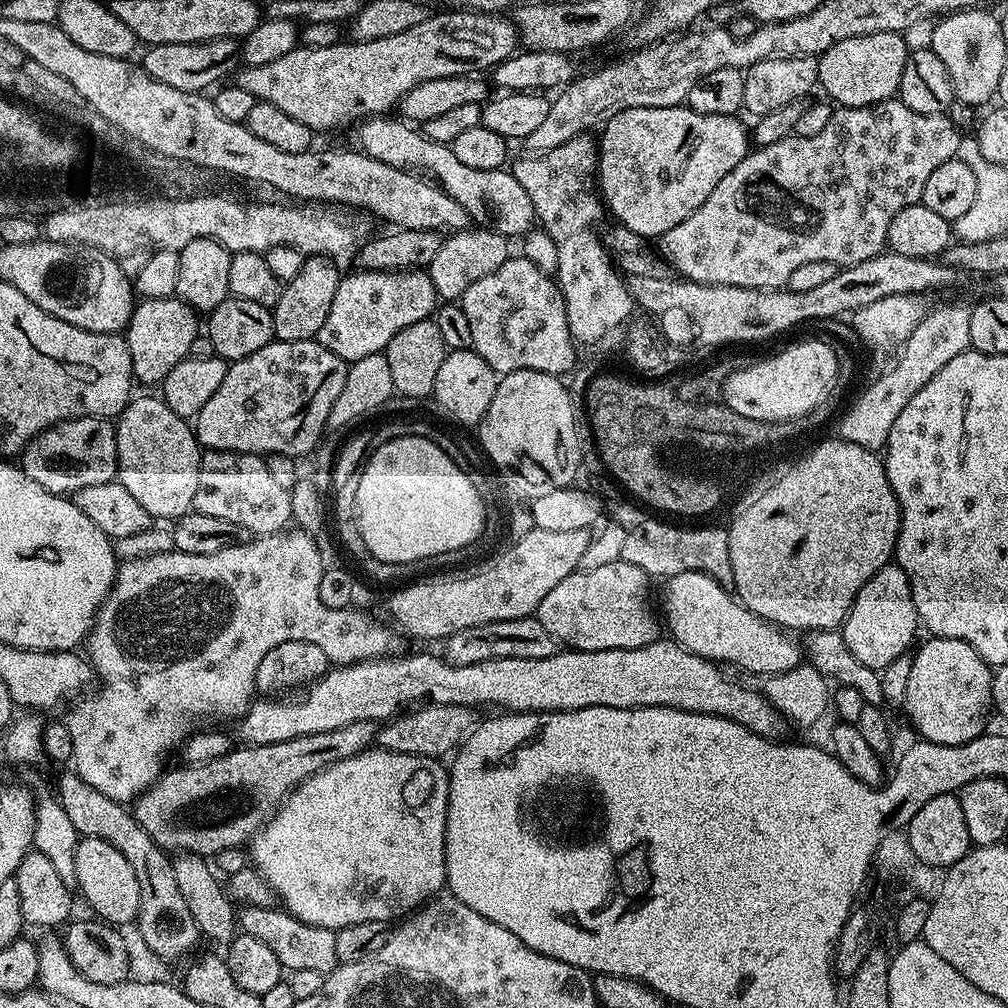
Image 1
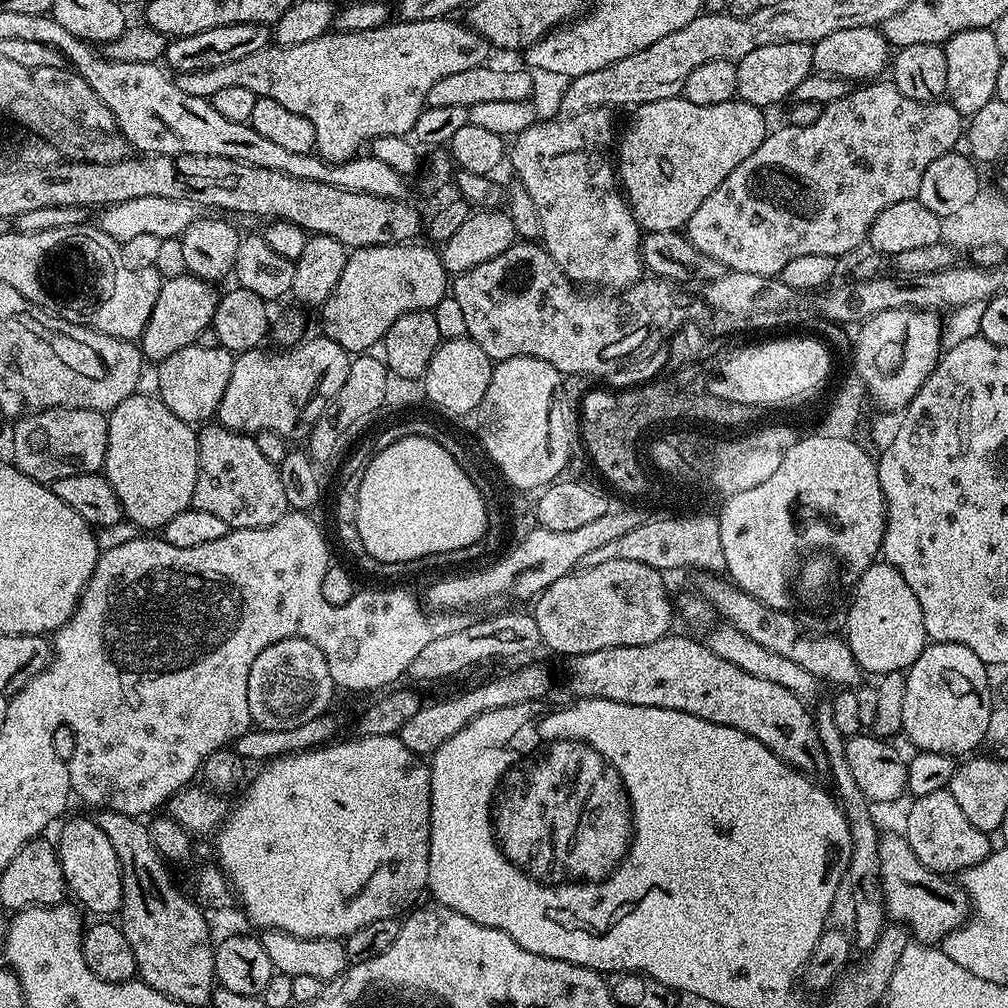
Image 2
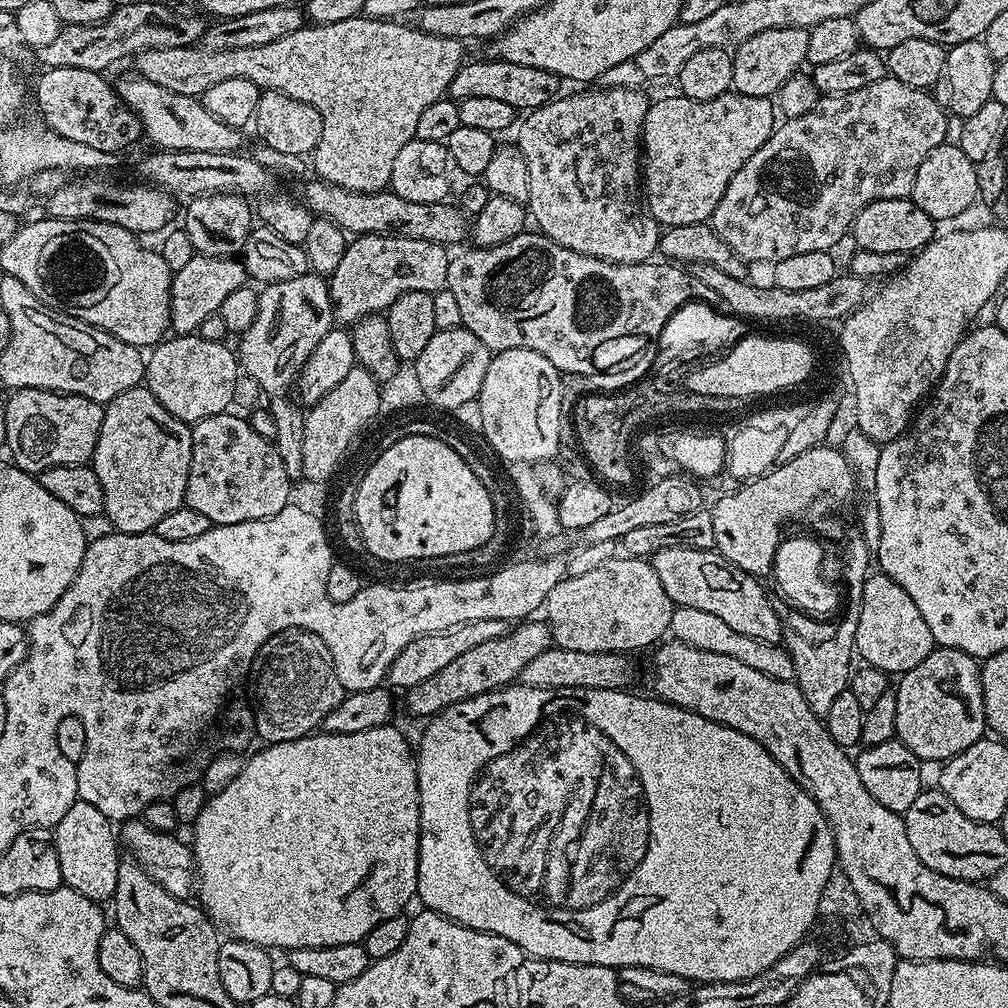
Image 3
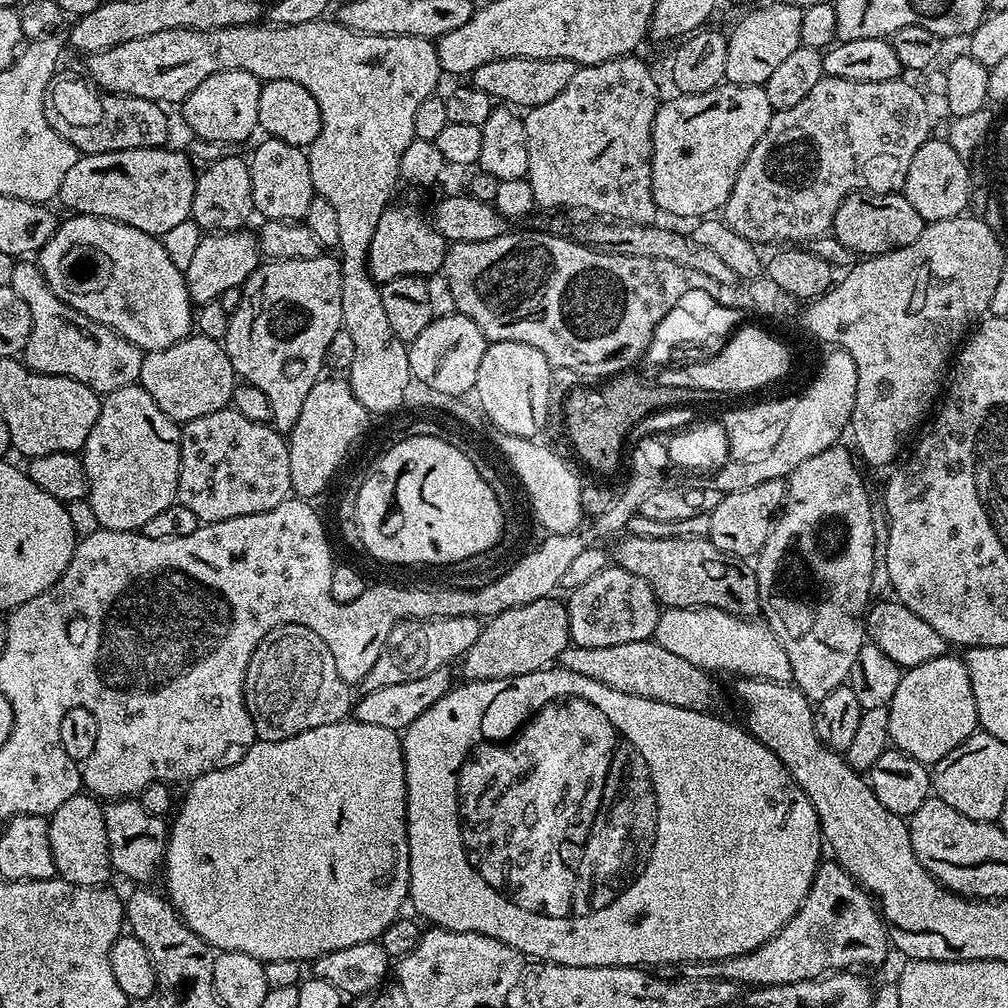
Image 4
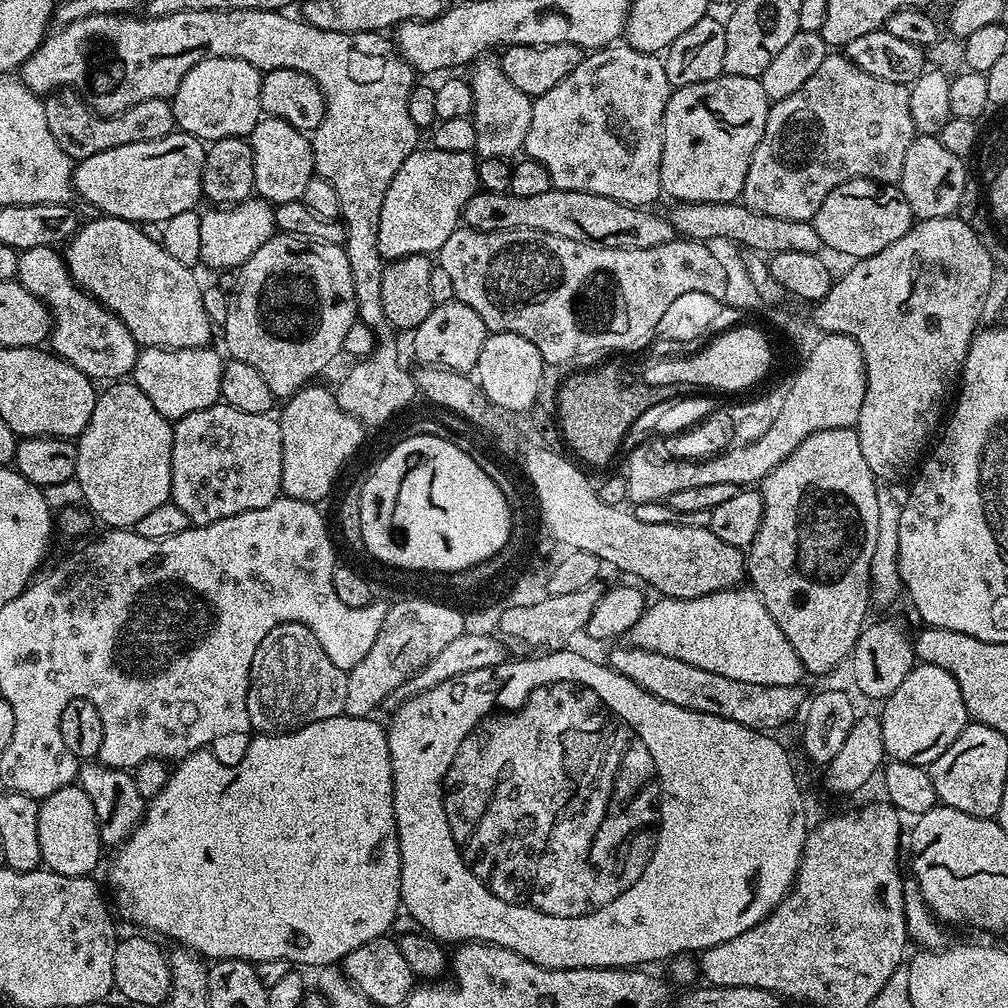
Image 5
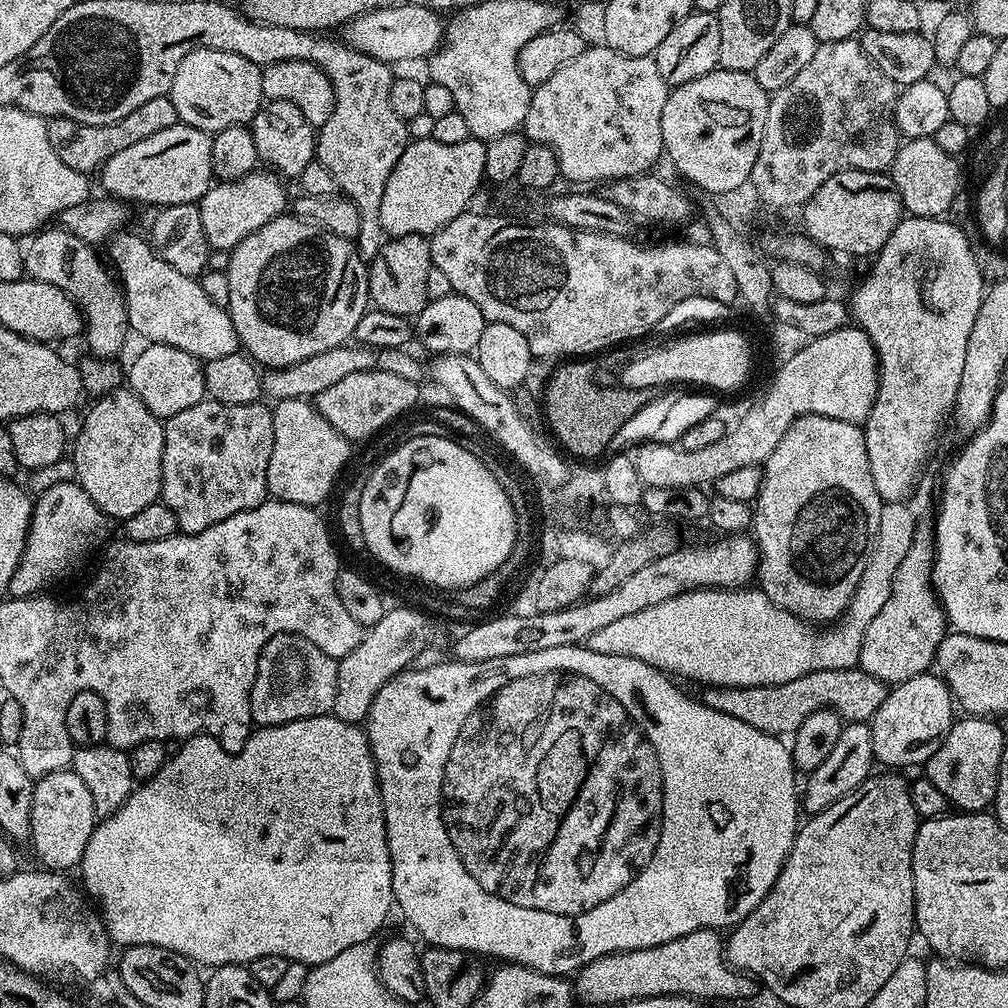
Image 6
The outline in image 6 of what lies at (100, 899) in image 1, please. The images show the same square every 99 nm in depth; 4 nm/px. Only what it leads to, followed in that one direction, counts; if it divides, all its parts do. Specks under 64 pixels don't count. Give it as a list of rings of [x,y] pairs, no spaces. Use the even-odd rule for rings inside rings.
[[[63,768],[54,774],[39,777],[32,789],[34,806],[30,806],[30,845],[36,851],[37,858],[44,863],[41,865],[45,869],[54,872],[75,869],[98,823],[92,795],[90,790],[86,790],[86,782],[82,782],[76,772]]]

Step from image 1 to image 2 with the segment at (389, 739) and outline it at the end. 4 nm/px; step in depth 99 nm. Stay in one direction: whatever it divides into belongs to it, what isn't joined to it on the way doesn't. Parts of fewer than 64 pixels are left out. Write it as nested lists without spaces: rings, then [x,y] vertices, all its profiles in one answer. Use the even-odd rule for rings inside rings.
[[[520,668],[517,672],[510,672],[506,676],[496,676],[485,684],[476,684],[465,692],[456,692],[445,700],[436,700],[433,704],[425,703],[418,714],[410,718],[410,722],[401,726],[398,735],[410,751],[415,752],[417,757],[424,758],[436,752],[438,746],[446,742],[446,738],[454,738],[454,734],[458,734],[458,730],[474,722],[474,718],[490,710],[502,710],[502,706],[518,706],[531,700],[544,700],[551,688],[552,680],[542,669]]]

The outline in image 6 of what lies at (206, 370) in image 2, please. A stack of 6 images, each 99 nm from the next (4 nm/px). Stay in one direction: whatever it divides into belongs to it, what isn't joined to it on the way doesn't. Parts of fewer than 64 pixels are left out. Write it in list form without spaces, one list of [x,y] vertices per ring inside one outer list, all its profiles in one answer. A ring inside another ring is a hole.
[[[165,344],[144,346],[133,358],[132,365],[126,368],[126,384],[135,396],[146,402],[146,410],[150,410],[150,414],[154,414],[161,422],[206,398],[202,361],[194,354],[186,354],[186,350]]]

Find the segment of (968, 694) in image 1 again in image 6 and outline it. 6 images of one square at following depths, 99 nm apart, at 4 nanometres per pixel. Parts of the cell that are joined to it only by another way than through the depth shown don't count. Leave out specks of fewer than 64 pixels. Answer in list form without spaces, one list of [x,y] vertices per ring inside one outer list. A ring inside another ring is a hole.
[[[931,671],[918,674],[906,682],[889,687],[888,696],[872,715],[872,749],[877,765],[885,764],[888,770],[904,770],[915,764],[927,765],[928,760],[942,746],[946,734],[954,723],[952,692],[939,675]]]

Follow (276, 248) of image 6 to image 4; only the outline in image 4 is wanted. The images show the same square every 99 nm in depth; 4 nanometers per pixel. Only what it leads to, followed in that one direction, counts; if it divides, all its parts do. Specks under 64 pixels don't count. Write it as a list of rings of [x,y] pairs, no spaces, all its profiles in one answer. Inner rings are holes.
[[[321,254],[314,258],[306,258],[305,260],[268,260],[253,270],[250,278],[242,287],[243,296],[241,301],[238,302],[237,308],[228,317],[228,329],[222,343],[226,354],[230,358],[230,366],[234,366],[237,377],[245,384],[258,386],[258,390],[262,390],[262,394],[266,394],[267,400],[270,401],[270,410],[272,411],[272,427],[281,434],[287,434],[292,431],[294,422],[298,422],[298,413],[301,412],[302,405],[306,403],[306,394],[310,394],[310,390],[316,385],[317,380],[321,379],[322,373],[325,371],[323,368],[326,368],[330,342],[333,340],[334,334],[338,334],[338,330],[344,326],[340,262],[332,254]]]

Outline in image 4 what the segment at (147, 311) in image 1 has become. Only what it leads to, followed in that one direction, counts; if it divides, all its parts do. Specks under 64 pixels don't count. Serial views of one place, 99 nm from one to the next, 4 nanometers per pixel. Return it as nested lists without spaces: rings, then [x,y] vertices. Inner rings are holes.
[[[248,230],[201,235],[194,259],[190,261],[188,268],[183,269],[184,281],[193,305],[199,306],[211,300],[219,300],[227,289],[243,286],[261,260],[262,253],[257,237],[253,233],[251,236]]]

